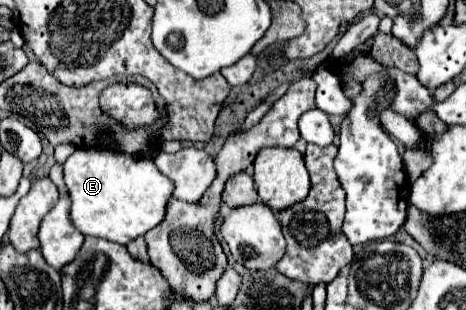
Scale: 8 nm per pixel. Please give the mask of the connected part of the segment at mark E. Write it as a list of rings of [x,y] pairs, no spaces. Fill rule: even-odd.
[[[78,148],[70,154],[64,162],[64,182],[72,202],[72,224],[84,236],[96,236],[116,244],[128,244],[158,226],[174,188],[152,160],[102,148]]]

